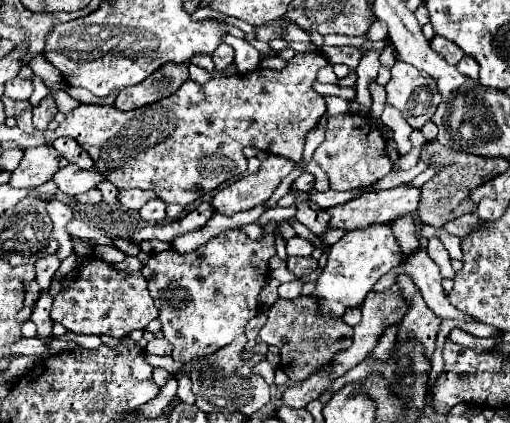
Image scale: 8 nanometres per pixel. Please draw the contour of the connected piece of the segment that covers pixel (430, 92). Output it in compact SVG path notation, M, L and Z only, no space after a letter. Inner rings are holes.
M399 59L391 69L391 81L385 85L385 91L387 105L397 107L413 129L421 129L435 115L437 105L441 103L437 81L425 71Z

